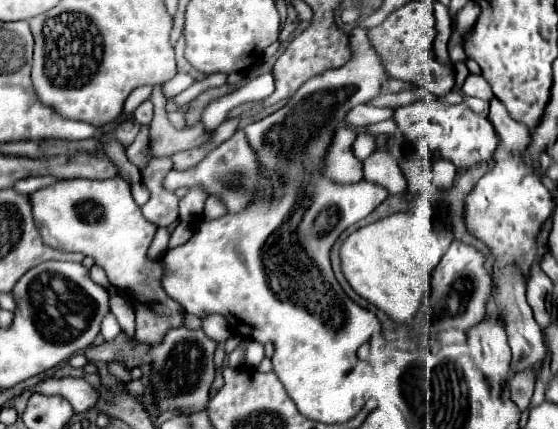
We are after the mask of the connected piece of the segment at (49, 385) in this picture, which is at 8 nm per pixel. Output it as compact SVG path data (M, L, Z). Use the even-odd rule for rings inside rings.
M73 377L45 379L45 381L29 387L27 391L43 393L43 395L61 395L73 405L75 413L87 413L99 401L99 393L81 377L79 379L73 379Z

